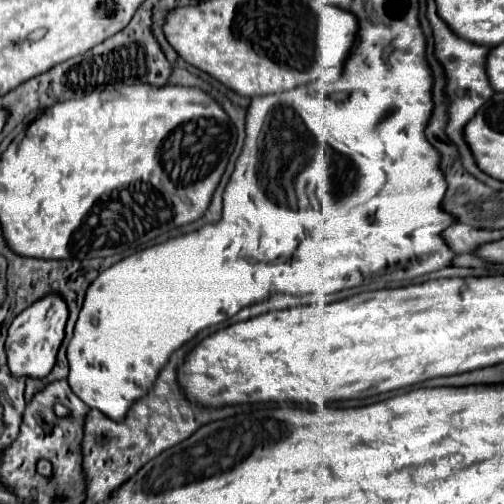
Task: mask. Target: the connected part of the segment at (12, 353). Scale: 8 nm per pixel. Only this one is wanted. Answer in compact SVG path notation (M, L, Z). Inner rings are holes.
M49 295L47 299L39 299L39 303L33 303L31 307L27 307L27 311L19 313L13 319L5 341L7 365L13 377L43 379L51 373L59 345L63 341L65 321L67 321L67 305L63 305L63 299L59 299L59 295Z

